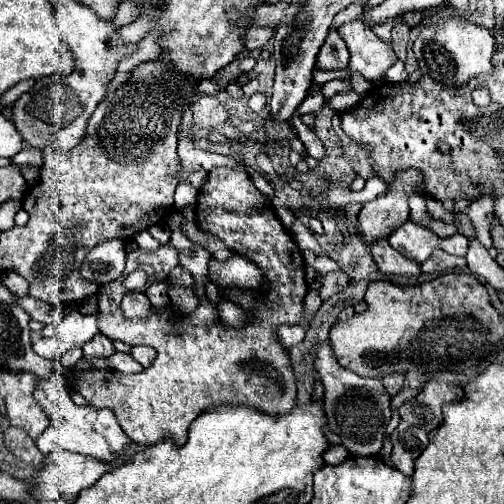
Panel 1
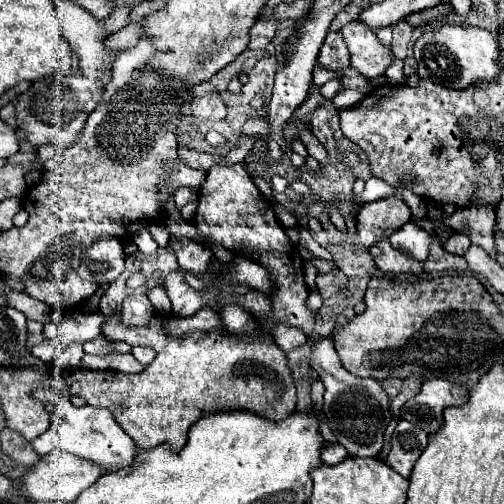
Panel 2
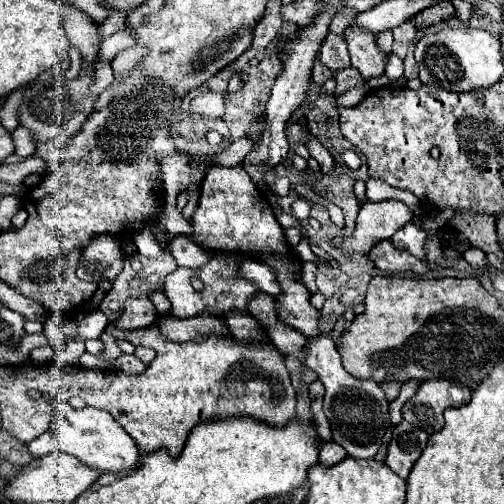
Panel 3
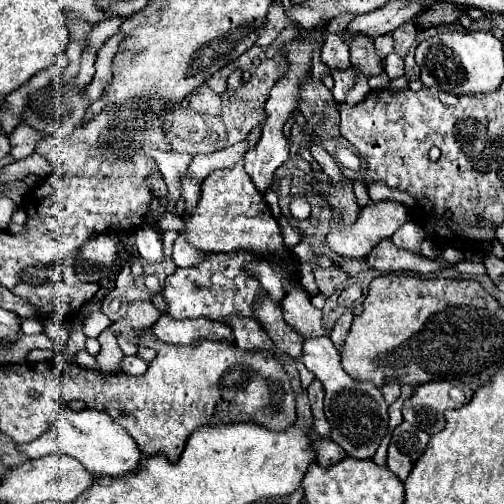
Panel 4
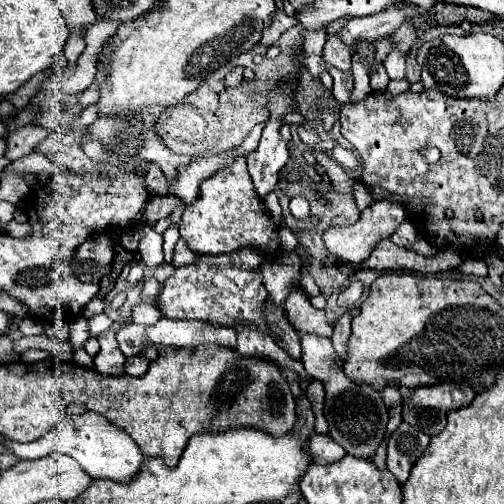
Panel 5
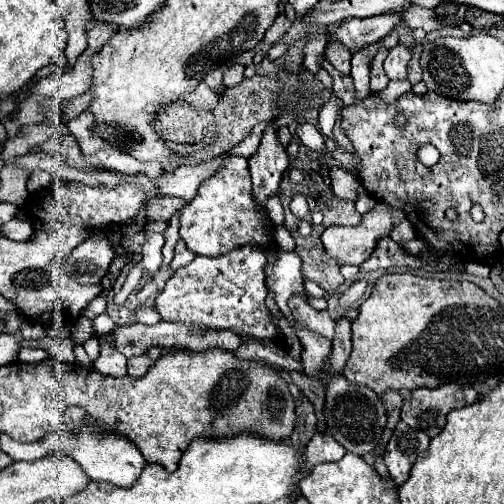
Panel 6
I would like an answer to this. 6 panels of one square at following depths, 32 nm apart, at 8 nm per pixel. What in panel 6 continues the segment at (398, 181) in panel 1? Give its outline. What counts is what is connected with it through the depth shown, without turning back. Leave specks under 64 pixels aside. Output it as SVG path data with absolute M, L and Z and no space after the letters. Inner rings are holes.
M376 202L376 206L372 210L362 214L362 220L358 226L328 226L322 234L324 250L338 266L344 266L344 264L360 266L364 260L368 260L368 256L372 254L372 248L376 248L378 240L388 236L392 232L392 228L402 222L402 218L404 218L404 212L400 208L392 208L388 204Z

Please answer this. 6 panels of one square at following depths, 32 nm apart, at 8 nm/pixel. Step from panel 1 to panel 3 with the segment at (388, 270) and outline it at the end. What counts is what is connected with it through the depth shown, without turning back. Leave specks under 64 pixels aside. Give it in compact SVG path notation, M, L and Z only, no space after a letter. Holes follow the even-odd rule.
M382 240L378 242L372 250L370 250L370 258L374 262L374 266L382 272L414 272L414 274L426 274L430 272L428 264L422 260L416 260L410 252L406 250L398 250L390 244L390 240Z

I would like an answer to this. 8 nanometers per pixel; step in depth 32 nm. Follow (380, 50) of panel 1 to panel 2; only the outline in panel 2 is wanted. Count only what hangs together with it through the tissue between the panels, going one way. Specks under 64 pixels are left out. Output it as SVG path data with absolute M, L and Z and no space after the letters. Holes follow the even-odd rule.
M356 20L346 24L340 34L348 44L352 68L356 68L368 80L384 76L386 68L394 60L394 54L376 38L376 34L368 26Z

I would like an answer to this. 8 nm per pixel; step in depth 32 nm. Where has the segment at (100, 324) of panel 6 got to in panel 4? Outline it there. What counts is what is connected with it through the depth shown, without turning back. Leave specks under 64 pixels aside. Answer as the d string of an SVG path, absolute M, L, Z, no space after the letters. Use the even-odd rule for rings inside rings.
M92 312L90 316L84 316L78 320L82 324L82 332L88 336L88 338L98 338L100 332L104 332L112 322L106 318L106 314L100 314L100 312Z

